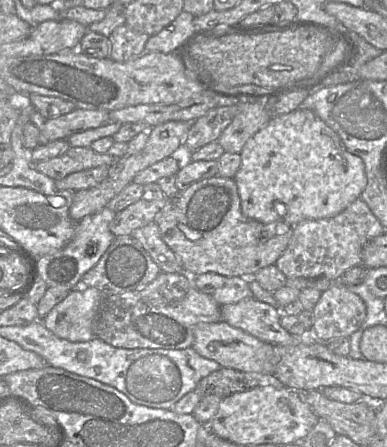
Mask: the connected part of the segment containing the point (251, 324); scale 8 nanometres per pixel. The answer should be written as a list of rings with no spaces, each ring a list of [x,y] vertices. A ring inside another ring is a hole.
[[[254,297],[243,299],[234,304],[221,306],[222,321],[232,327],[272,345],[293,346],[301,342],[319,341],[311,332],[305,336],[294,336],[280,325],[280,308],[261,302]]]

